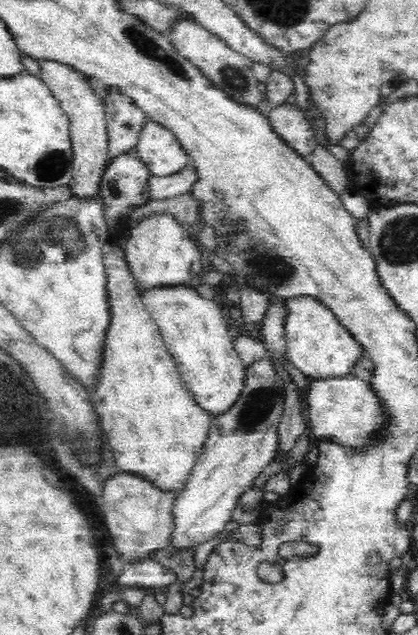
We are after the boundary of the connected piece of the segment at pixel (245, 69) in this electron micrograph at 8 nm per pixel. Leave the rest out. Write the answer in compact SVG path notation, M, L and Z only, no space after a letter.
M191 17L180 18L175 24L169 37L175 50L190 60L214 85L226 94L232 96L238 103L256 106L266 98L265 93L260 92L260 81L252 73L252 61L244 55L234 51L214 33L207 31L204 26L195 22Z

